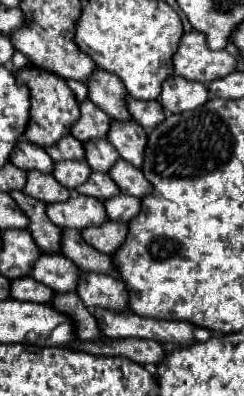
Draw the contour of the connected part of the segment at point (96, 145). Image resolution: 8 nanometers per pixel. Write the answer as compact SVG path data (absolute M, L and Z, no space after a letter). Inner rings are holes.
M107 140L83 142L83 146L85 146L85 162L93 172L109 172L109 168L119 158L117 150Z

